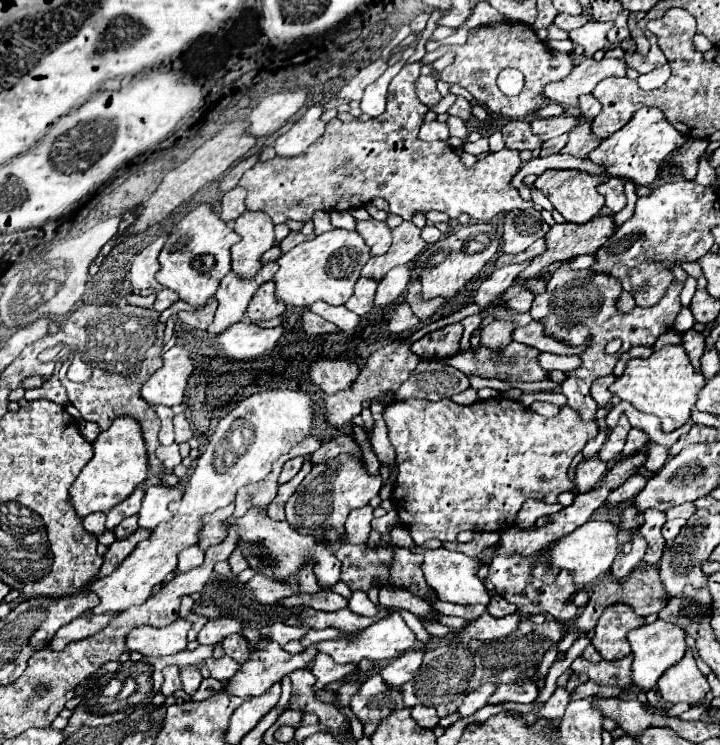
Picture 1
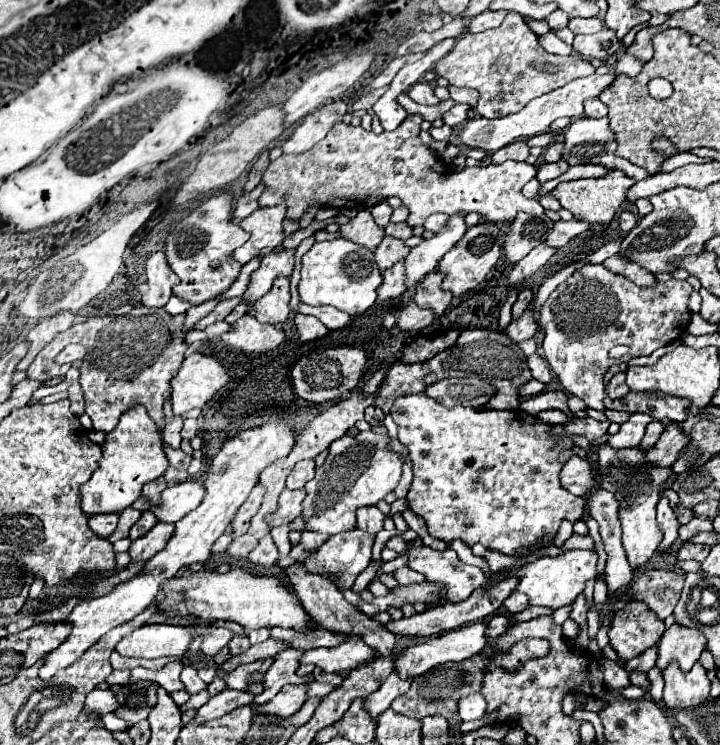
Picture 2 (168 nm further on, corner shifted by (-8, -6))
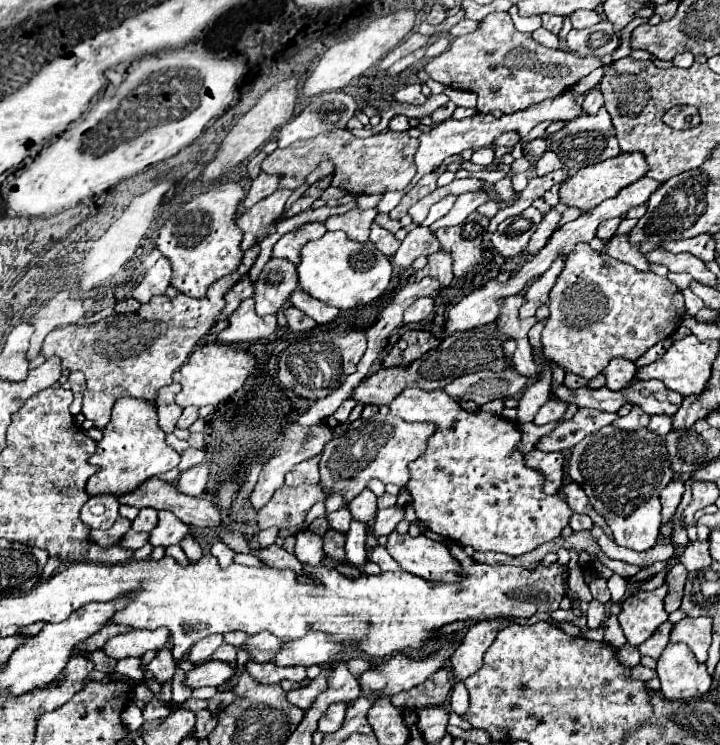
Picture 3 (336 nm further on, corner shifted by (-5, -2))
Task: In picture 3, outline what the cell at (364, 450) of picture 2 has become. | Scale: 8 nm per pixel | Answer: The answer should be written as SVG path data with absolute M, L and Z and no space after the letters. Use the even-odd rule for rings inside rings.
M375 414L369 420L359 418L345 428L343 436L331 440L323 448L319 462L319 486L323 490L333 490L333 494L341 494L345 506L349 506L349 502L361 494L373 478L401 488L411 476L409 462L413 462L421 450L425 450L427 438L433 434L433 430L433 424L409 424L393 414Z

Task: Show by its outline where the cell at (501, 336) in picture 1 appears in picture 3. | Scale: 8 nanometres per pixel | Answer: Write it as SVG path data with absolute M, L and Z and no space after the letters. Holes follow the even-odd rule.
M557 258L557 262L553 262L553 266L545 272L545 274L541 274L539 278L535 278L529 286L527 286L527 290L525 290L525 302L523 302L523 306L519 308L519 318L531 318L531 316L535 316L535 310L541 306L541 304L547 304L549 300L549 290L551 290L551 286L555 284L555 280L557 280L557 276L561 274L561 270L563 270L563 260L561 258Z

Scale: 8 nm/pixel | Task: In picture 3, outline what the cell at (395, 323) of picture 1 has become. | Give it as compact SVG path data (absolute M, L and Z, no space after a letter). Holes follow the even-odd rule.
M431 296L417 298L417 300L405 310L405 318L403 318L403 322L409 324L409 322L421 322L421 320L425 320L425 318L431 314L433 306L435 306L435 300L433 300Z

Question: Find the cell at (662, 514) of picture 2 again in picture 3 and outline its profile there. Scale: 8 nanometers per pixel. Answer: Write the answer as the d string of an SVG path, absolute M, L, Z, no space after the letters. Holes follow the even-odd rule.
M675 476L663 490L661 490L661 504L663 504L663 522L667 524L671 520L671 516L675 514L679 502L681 502L681 496L685 492L685 486L683 486L685 478L683 476Z

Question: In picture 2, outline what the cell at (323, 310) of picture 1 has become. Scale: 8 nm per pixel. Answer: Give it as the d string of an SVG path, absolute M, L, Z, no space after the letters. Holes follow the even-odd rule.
M298 304L298 312L300 314L308 314L308 316L316 316L328 330L340 330L350 322L350 316L332 308L332 306L320 306L320 308L310 308L306 304Z

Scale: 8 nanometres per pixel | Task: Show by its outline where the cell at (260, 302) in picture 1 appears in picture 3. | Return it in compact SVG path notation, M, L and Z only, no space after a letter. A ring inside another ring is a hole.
M273 258L265 264L257 284L255 284L255 312L259 316L277 314L281 304L297 288L297 270L287 260Z

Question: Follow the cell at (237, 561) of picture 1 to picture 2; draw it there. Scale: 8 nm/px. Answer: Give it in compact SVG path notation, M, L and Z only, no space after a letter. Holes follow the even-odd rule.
M266 534L260 542L258 542L258 546L250 552L250 556L248 556L248 560L252 562L252 564L258 564L258 566L272 566L274 562L276 562L276 558L278 558L278 548L276 548L276 544L274 544L274 540L272 540L272 536L270 534Z

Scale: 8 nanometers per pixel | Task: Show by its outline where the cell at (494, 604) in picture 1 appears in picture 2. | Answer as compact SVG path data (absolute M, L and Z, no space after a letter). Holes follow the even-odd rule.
M502 614L494 616L494 618L488 622L488 638L490 638L490 640L498 638L500 634L504 634L504 632L508 630L508 626L510 626L508 616L502 616Z

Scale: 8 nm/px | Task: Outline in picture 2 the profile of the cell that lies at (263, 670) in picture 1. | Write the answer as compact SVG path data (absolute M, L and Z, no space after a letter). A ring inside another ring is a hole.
M224 690L216 696L210 698L208 704L204 704L200 710L196 710L196 716L194 720L198 724L204 724L204 722L210 722L214 718L220 718L240 706L246 706L254 700L254 696L250 692L234 692L234 690Z

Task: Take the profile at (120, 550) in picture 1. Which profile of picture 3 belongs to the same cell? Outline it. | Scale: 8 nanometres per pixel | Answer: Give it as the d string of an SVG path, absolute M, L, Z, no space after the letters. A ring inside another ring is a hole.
M163 510L159 512L159 522L149 536L149 544L167 548L171 544L179 544L187 536L187 532L189 532L189 524L175 518L175 514L169 514Z

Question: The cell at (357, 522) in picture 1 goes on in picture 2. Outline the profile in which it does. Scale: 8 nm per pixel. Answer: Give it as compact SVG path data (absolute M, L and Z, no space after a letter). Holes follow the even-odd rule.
M364 506L356 512L356 516L358 516L356 528L364 530L364 532L370 532L370 534L378 534L382 530L384 514L376 506Z

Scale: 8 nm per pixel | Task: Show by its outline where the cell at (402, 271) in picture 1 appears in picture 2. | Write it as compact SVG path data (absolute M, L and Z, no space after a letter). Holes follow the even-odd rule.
M466 214L450 216L446 226L440 232L422 240L418 246L410 250L410 254L406 256L406 284L408 286L414 286L428 272L436 270L440 258L464 236L466 232L464 216Z

